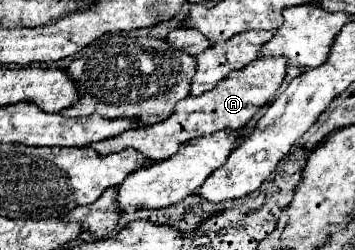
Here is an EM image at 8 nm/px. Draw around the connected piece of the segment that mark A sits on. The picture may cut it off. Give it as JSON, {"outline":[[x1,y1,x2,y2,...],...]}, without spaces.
{"outline":[[259,57,249,67,245,67,245,71,237,71,229,75,229,79,223,79,221,83,217,83,213,91,207,91,199,97,187,97,181,103,177,103,177,111,169,119,149,125,149,127,141,127,137,131,125,131,113,139,103,139,101,143,93,143,91,147,101,155,109,155,125,147,135,147,151,161,169,159,189,139,203,137,203,135,223,131,223,129,237,131,245,127,249,119,271,101,271,97,281,87,285,75,287,75,285,57]]}

